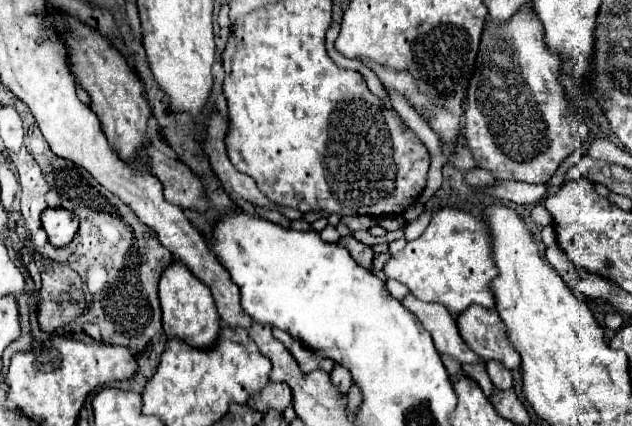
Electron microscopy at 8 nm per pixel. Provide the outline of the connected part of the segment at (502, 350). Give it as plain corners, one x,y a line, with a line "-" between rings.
468,306
464,314
456,318
460,336
464,342
484,360
498,360
506,368
520,366
520,354
512,342
508,342
508,330
496,310
484,310
482,306

